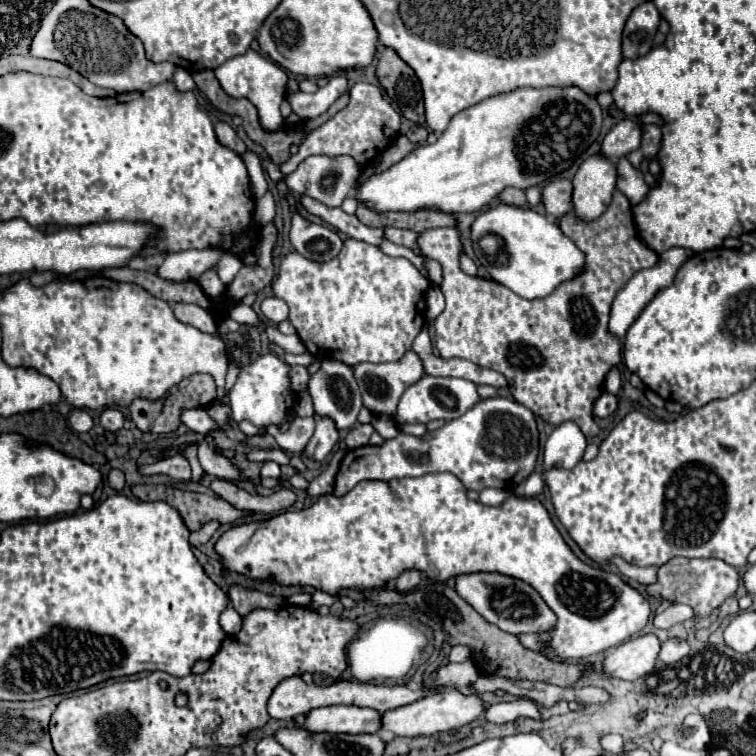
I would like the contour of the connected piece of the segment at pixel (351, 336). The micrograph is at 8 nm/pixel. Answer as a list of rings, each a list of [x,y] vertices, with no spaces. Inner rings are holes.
[[[345,239],[341,253],[329,263],[309,261],[297,251],[285,255],[271,287],[273,295],[289,305],[289,321],[297,329],[297,335],[309,353],[317,359],[337,359],[347,365],[357,365],[363,361],[395,361],[411,349],[411,343],[419,335],[425,321],[425,293],[429,285],[429,279],[423,277],[409,259],[389,257],[375,245]]]

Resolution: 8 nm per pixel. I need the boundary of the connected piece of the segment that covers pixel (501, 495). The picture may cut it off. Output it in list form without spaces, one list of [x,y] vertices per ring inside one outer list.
[[[483,489],[479,493],[479,501],[485,505],[501,505],[511,493],[505,489]]]

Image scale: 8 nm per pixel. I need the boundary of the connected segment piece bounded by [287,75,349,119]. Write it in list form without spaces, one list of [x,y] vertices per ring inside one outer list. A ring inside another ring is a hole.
[[[331,77],[329,83],[321,89],[317,89],[315,93],[303,93],[303,91],[295,91],[289,93],[287,101],[291,103],[291,109],[301,117],[301,119],[311,119],[317,117],[321,113],[325,113],[337,97],[343,95],[343,91],[347,91],[347,79],[345,77]]]

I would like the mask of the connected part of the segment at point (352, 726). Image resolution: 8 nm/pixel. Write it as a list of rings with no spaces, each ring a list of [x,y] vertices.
[[[331,705],[313,709],[301,725],[315,733],[377,733],[381,729],[381,713],[367,707]]]

